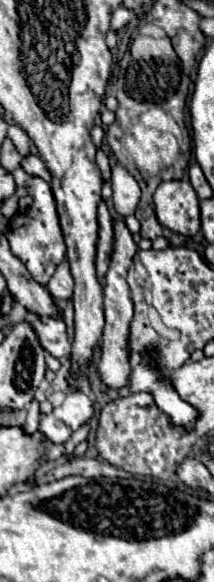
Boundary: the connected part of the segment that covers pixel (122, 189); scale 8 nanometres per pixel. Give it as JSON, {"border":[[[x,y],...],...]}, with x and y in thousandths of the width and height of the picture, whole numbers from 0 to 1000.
{"border":[[[570,287],[523,290],[523,345],[542,364],[570,373],[621,369],[659,340],[636,308]]]}

